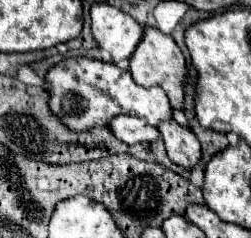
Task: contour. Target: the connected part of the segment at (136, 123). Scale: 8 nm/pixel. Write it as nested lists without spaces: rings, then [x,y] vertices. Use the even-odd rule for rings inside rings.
[[[115,116],[109,122],[111,132],[115,134],[115,138],[119,138],[121,142],[127,144],[151,144],[159,138],[159,130],[147,122],[143,122],[141,118],[131,118],[131,116]]]

